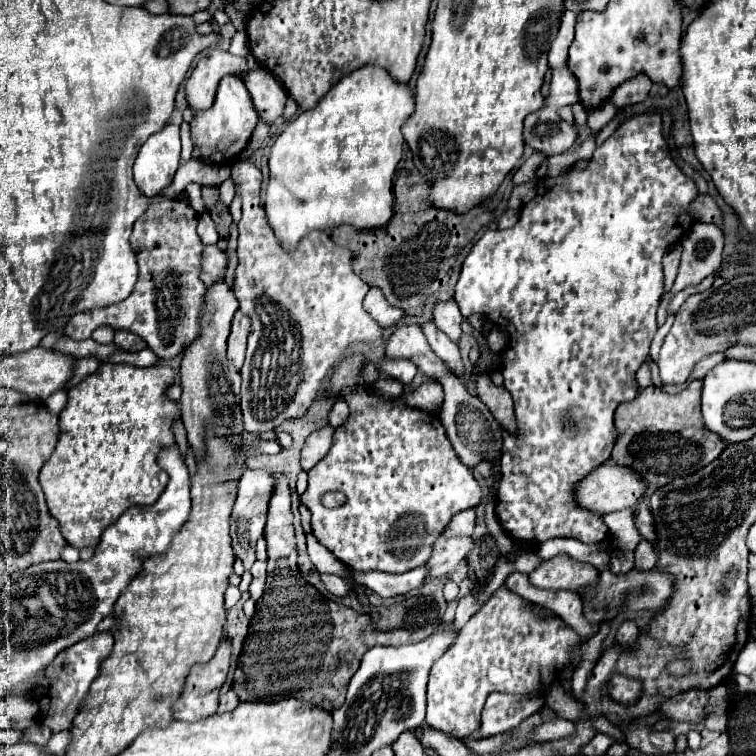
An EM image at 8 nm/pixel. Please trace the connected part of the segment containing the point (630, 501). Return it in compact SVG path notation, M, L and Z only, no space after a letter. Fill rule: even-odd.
M606 461L602 463L598 469L590 471L590 475L586 475L578 485L576 485L576 491L574 491L574 501L590 511L590 513L598 513L598 515L606 515L606 513L612 513L612 511L622 511L622 509L628 509L628 507L634 507L642 495L646 491L646 485L644 481L632 471L632 469L624 469L624 467L618 467L614 465L612 461Z

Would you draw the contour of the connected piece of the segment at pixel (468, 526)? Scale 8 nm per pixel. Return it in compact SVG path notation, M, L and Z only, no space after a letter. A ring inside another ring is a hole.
M458 513L456 514L445 530L443 535L453 537L456 535L468 535L475 528L476 513Z

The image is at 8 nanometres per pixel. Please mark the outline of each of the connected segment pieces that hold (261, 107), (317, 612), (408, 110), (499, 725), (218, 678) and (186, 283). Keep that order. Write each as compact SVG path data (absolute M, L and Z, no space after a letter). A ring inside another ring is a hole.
M266 69L250 71L243 80L260 119L266 123L274 123L276 117L282 115L284 103L288 99L288 93L280 85L280 81Z
M284 477L276 479L268 509L268 523L264 529L268 543L268 579L262 599L256 603L256 613L250 621L248 637L234 671L234 693L240 701L274 703L288 697L312 701L326 711L334 711L344 701L344 691L358 671L366 649L374 645L408 645L428 637L440 621L413 632L398 629L390 633L374 631L366 613L358 613L346 605L338 605L320 595L320 591L306 583L296 565L298 549L292 527L290 489ZM328 629L332 629L328 645Z
M366 65L366 67L360 67L356 71L352 71L350 75L342 77L322 99L320 103L310 109L310 111L304 111L300 113L282 133L280 137L276 139L276 143L272 145L272 151L270 151L270 181L268 181L268 187L266 187L266 201L264 201L264 211L266 211L266 219L274 231L274 235L278 237L280 245L286 249L286 251L294 251L296 245L300 243L300 239L306 235L306 233L312 233L312 231L330 231L338 225L354 225L358 229L378 229L378 227L384 227L390 217L392 217L392 205L394 205L394 195L392 195L392 179L394 179L394 173L396 173L396 167L398 167L398 161L402 157L402 147L404 147L404 135L402 135L402 125L406 123L406 119L414 113L414 95L410 93L408 85L400 85L396 83L388 71L380 69L380 67L374 67L374 65Z
M492 693L486 699L484 711L482 711L482 723L478 729L480 739L488 739L496 733L518 727L524 719L536 713L542 707L542 703L544 703L542 697L534 697L534 695L526 697L526 695Z
M222 637L216 655L206 665L192 665L182 697L174 703L174 719L198 721L218 709L218 693L228 675L232 639Z
M152 197L142 219L134 223L132 233L140 269L134 291L120 303L76 313L64 329L66 335L82 341L88 339L96 327L110 325L114 329L130 329L132 333L140 335L160 357L160 361L172 359L184 351L202 331L200 317L204 313L206 293L206 285L200 279L200 257L204 243L200 241L196 227L198 213L188 203L180 199Z

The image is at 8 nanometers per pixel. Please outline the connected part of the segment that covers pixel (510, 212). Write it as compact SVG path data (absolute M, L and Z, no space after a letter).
M506 209L504 215L502 215L500 221L498 221L498 229L508 229L508 227L516 225L518 217L520 217L520 211L518 211L518 209Z

